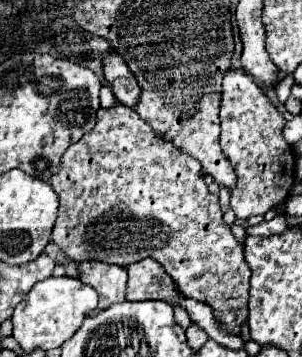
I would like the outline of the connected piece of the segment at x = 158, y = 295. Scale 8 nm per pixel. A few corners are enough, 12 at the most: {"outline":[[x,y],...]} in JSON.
{"outline":[[155,259],[127,267],[127,301],[181,299]]}

